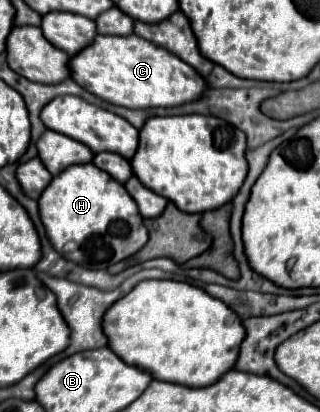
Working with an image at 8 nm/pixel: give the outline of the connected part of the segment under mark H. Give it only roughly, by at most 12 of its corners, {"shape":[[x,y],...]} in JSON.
{"shape":[[93,163],[55,175],[39,215],[85,269],[147,243],[133,197]]}

